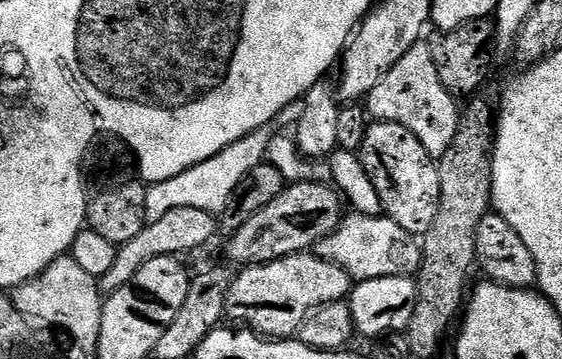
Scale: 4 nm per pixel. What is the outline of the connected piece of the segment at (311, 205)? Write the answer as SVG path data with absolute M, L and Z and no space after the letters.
M291 183L277 198L268 202L260 214L252 214L240 230L229 233L226 256L235 260L230 262L249 266L283 260L286 256L313 249L324 237L336 231L344 217L344 200L329 183L326 184Z

